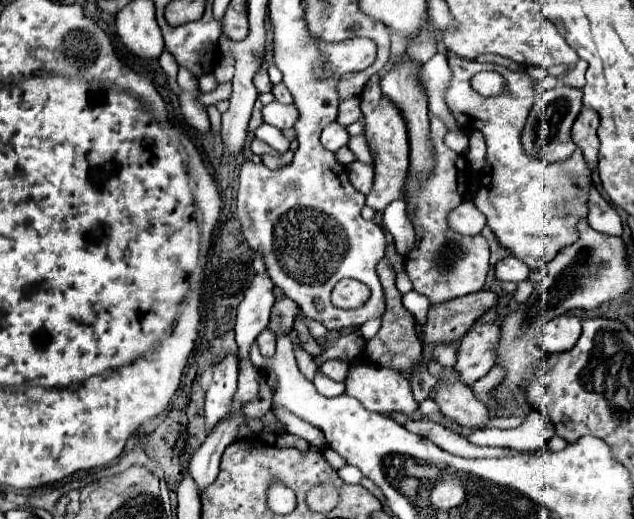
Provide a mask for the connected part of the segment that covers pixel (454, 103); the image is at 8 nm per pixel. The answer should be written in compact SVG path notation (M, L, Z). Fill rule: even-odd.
M459 56L449 58L449 66L453 70L453 78L445 92L445 102L451 114L455 116L457 124L463 128L463 122L465 122L469 130L479 130L487 144L487 166L485 166L485 176L481 180L481 188L475 196L475 206L487 216L487 226L493 230L493 234L497 236L503 248L507 248L515 258L521 258L521 262L527 262L531 270L541 270L559 254L559 250L563 250L565 246L577 240L577 234L579 234L577 222L581 218L587 220L589 216L587 206L589 206L589 190L593 188L593 180L591 180L591 170L587 166L587 160L579 148L575 150L573 156L561 162L541 162L539 158L529 158L529 154L525 154L525 148L521 146L521 130L525 126L525 120L529 116L533 102L537 100L537 90L535 90L537 82L531 78L527 70L513 72L497 64L479 64L475 60L465 60ZM481 70L497 70L501 76L505 76L507 80L505 94L495 98L485 98L477 94L471 88L469 80L475 72L481 72ZM575 172L581 172L581 184L575 178Z

